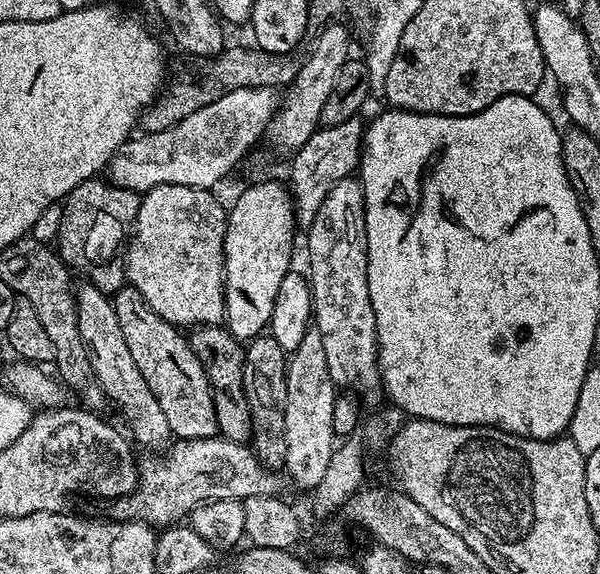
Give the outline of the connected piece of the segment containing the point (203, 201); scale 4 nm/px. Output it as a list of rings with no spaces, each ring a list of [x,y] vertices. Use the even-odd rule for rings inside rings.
[[[158,185],[142,194],[133,232],[125,249],[125,277],[161,319],[176,327],[224,324],[223,244],[228,210],[209,189],[184,185]]]

